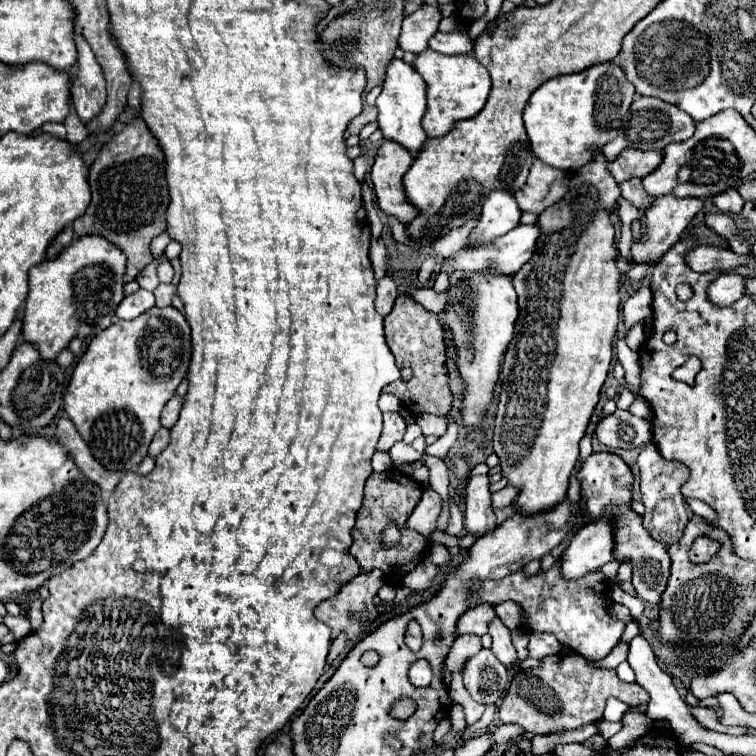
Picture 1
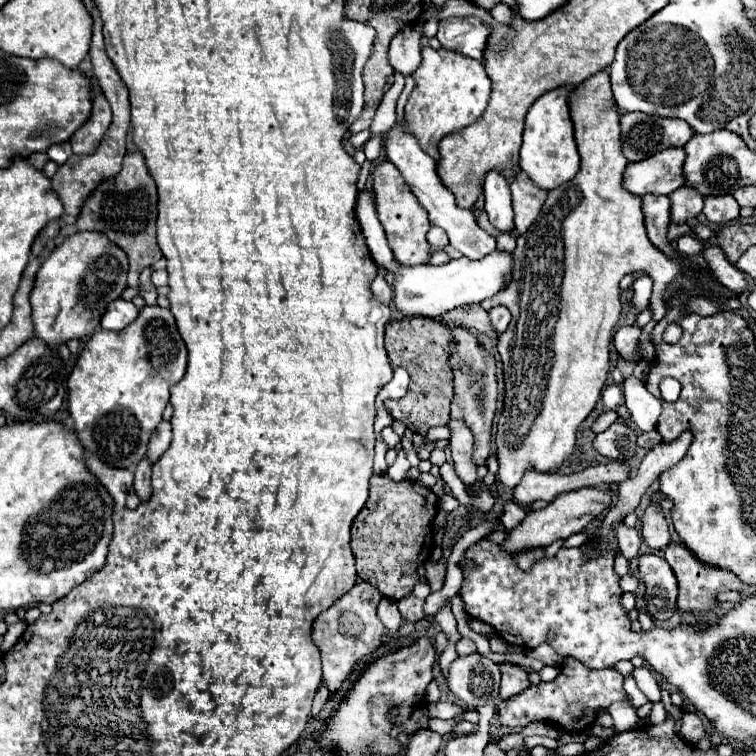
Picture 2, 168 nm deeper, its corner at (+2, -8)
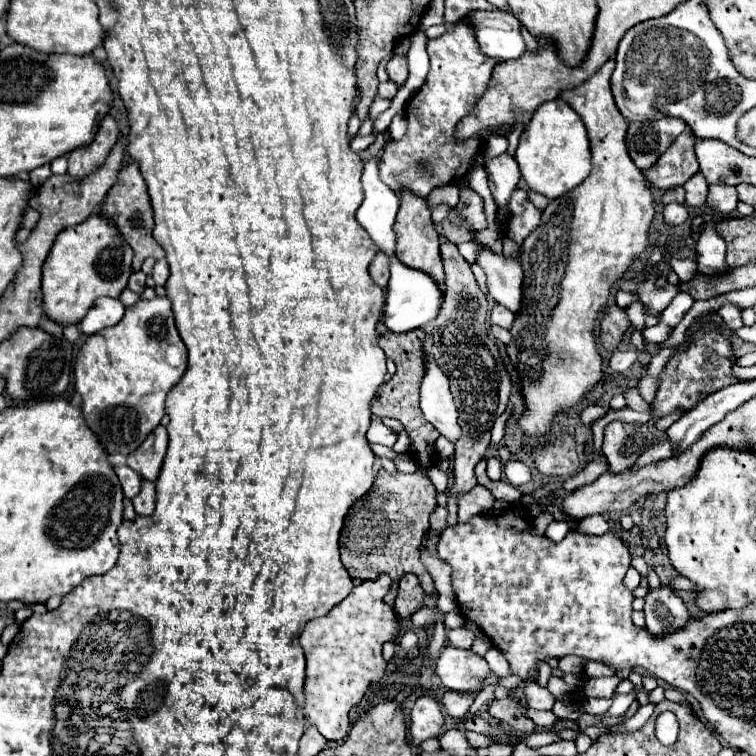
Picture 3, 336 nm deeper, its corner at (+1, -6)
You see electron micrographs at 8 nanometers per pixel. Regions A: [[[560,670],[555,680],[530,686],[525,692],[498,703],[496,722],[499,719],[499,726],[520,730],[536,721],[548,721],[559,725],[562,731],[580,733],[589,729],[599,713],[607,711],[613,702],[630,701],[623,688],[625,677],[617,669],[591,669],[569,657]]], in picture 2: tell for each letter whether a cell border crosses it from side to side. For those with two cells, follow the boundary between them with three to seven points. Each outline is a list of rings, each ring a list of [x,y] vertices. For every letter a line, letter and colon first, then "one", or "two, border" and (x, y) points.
A: one

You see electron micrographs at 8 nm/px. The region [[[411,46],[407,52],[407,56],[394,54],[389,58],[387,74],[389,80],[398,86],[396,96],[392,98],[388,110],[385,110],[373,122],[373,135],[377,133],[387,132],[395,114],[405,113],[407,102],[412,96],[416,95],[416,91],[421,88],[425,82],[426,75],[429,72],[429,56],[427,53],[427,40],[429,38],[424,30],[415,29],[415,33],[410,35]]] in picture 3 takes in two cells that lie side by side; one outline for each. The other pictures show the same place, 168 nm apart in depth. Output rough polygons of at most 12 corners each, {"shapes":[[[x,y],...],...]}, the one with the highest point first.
{"shapes":[[[424,30],[410,35],[409,74],[388,110],[373,122],[373,135],[387,132],[395,114],[425,82],[429,56]],[[394,54],[386,68],[398,87],[409,74],[406,56]]]}

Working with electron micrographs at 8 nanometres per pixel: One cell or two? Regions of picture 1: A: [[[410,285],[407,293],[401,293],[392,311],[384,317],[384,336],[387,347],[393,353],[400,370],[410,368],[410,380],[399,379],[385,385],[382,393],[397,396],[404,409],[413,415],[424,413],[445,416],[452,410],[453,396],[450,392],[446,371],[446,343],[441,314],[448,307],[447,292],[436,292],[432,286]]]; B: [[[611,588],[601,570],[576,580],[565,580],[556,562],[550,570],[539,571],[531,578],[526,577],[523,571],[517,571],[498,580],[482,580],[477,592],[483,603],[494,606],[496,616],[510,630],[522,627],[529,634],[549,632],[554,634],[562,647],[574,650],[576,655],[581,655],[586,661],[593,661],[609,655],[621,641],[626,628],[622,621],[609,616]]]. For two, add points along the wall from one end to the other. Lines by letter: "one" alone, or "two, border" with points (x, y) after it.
A: two, border (405, 294), (410, 295), (428, 311), (440, 315)
B: two, border (494, 606), (506, 599), (515, 601), (521, 608), (522, 626)

